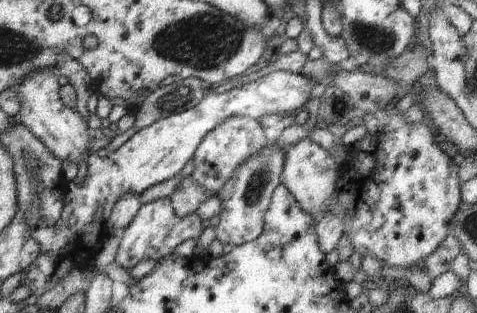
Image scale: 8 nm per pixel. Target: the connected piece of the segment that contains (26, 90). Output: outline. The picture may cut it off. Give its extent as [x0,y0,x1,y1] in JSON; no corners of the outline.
[16,67,92,165]

